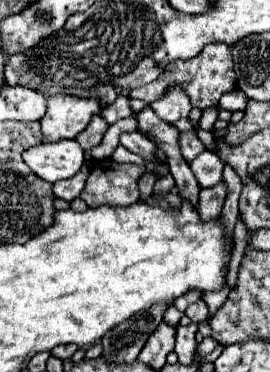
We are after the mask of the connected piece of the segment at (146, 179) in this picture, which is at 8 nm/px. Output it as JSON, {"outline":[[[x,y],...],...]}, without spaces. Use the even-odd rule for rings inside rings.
{"outline":[[[146,172],[140,176],[138,184],[140,184],[140,200],[146,200],[150,194],[152,194],[152,188],[154,188],[154,182],[158,180],[160,176],[156,172]]]}

